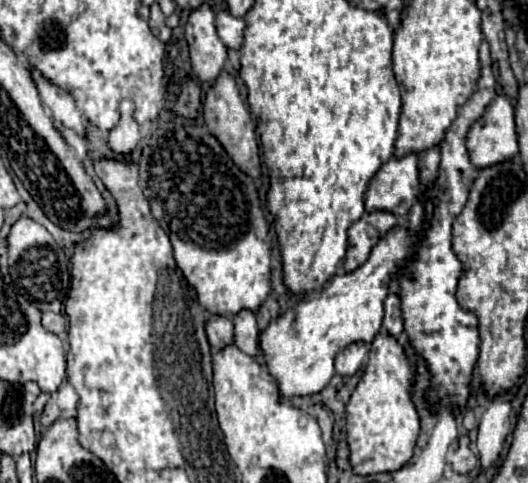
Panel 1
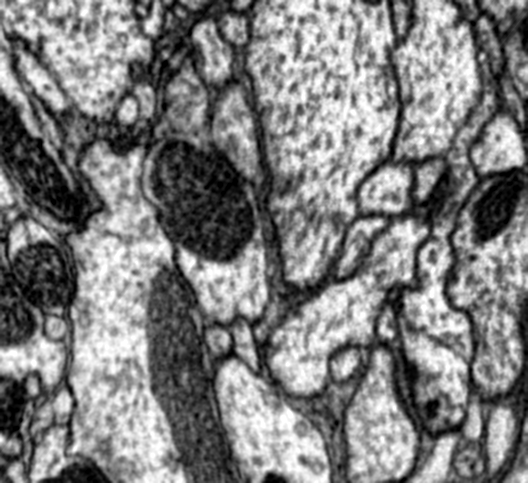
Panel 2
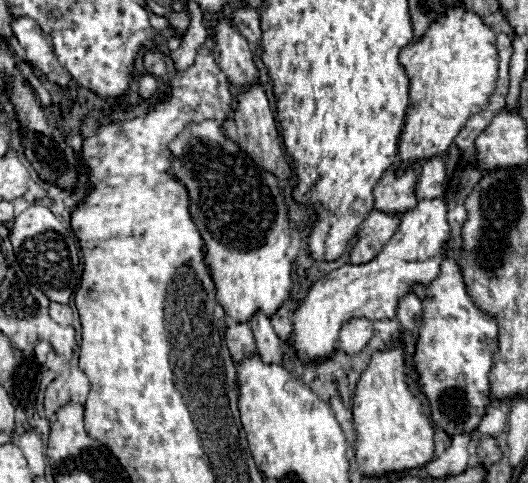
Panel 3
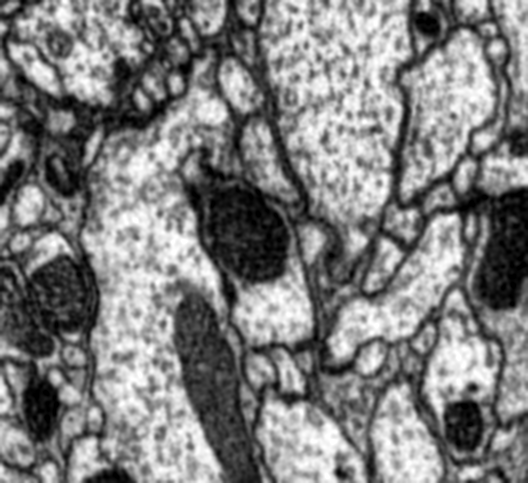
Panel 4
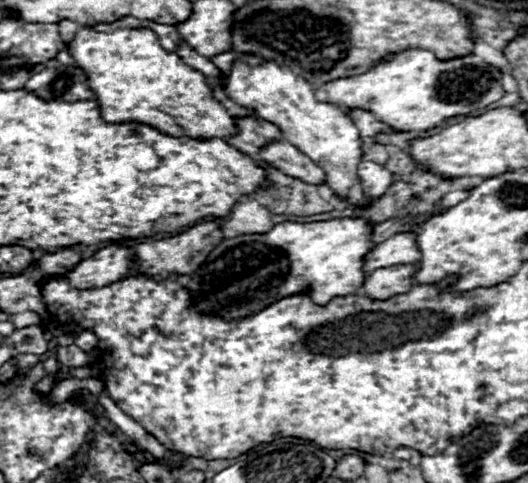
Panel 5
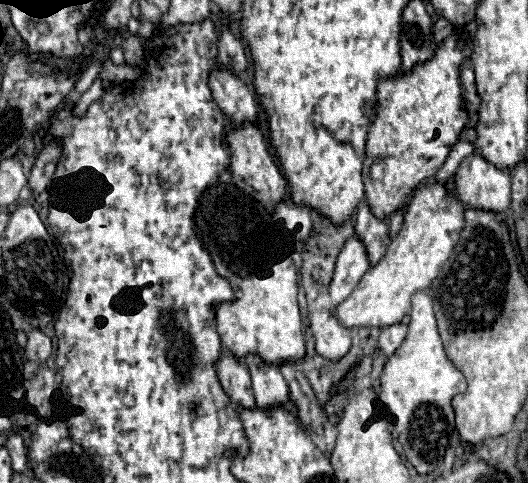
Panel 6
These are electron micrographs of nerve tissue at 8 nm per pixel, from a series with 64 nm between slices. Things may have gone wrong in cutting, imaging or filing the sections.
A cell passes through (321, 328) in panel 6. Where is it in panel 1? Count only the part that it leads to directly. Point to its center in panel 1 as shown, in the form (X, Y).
(348, 362)

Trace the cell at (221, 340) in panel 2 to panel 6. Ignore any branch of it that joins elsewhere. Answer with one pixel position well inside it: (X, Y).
(237, 383)

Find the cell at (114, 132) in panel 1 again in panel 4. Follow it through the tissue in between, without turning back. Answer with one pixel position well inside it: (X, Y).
(144, 104)

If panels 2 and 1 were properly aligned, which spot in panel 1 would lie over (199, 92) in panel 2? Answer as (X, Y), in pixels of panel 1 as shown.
(197, 91)

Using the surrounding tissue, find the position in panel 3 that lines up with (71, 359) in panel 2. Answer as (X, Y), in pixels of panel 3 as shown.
(83, 342)

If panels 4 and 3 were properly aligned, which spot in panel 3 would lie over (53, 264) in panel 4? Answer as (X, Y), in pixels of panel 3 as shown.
(37, 233)

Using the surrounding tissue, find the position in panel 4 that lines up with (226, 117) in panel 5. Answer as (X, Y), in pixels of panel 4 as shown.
(414, 203)

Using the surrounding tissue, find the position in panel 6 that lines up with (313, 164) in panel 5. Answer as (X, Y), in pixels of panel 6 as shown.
(352, 286)

